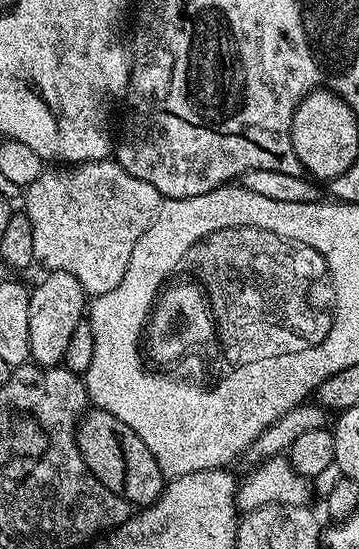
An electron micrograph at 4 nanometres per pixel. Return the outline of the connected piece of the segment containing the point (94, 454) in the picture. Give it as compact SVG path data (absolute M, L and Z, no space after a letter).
M102 407L89 408L77 424L76 442L88 470L110 491L136 507L153 505L160 498L166 484L165 475L154 455L150 455L150 447L138 439L119 415L107 413Z

